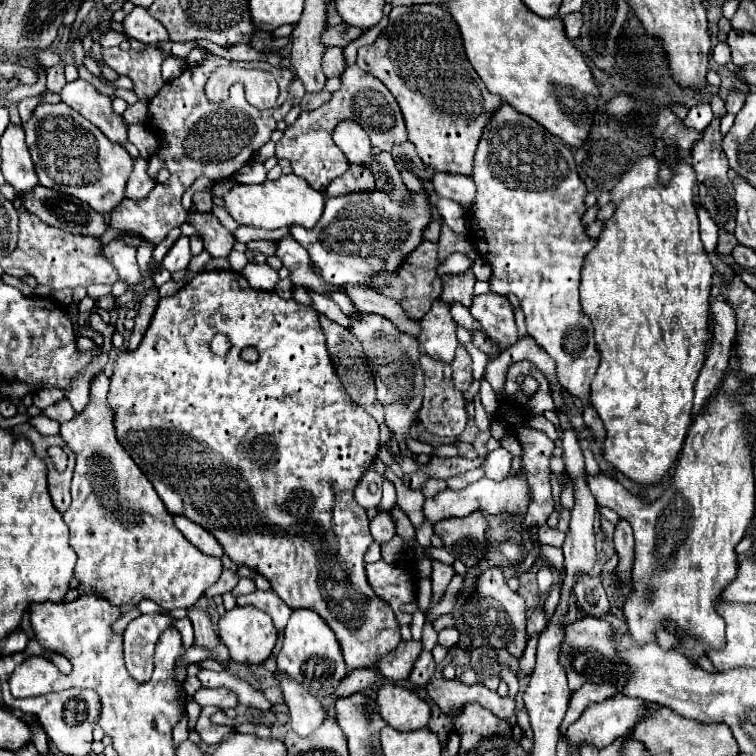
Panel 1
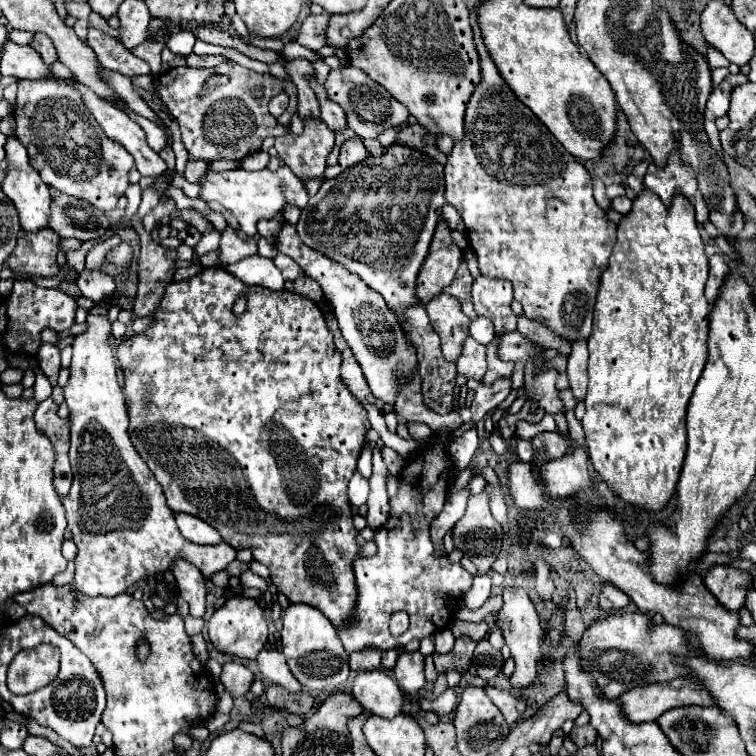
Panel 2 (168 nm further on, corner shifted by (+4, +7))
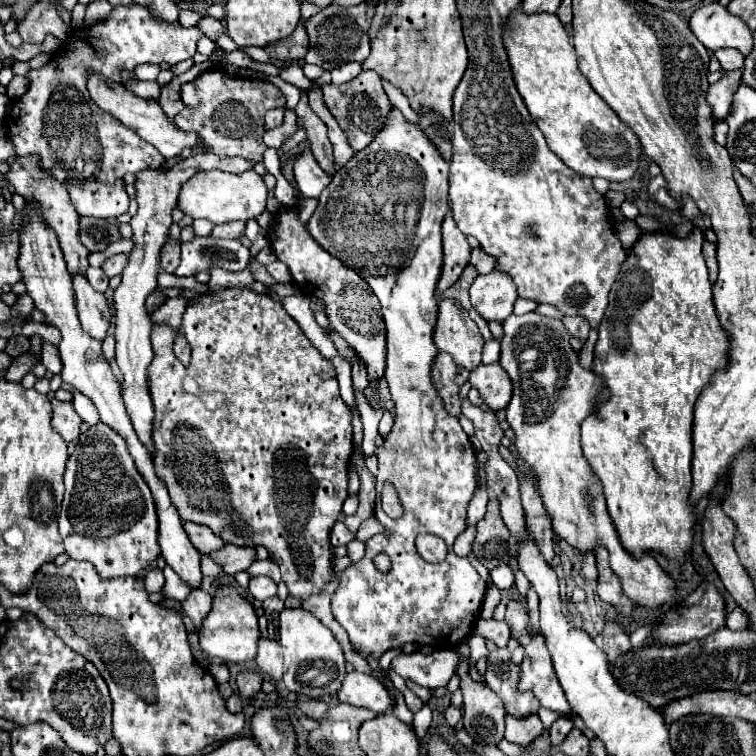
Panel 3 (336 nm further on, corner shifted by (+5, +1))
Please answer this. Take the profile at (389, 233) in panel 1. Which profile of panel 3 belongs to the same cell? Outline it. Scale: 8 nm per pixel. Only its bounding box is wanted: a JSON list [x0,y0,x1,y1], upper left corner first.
[307,107,485,657]

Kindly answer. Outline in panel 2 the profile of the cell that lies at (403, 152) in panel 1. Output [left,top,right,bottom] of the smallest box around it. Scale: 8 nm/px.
[396,123,446,165]

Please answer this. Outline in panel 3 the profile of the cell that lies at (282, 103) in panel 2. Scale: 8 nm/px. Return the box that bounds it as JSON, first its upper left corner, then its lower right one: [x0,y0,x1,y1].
[265,109,283,129]

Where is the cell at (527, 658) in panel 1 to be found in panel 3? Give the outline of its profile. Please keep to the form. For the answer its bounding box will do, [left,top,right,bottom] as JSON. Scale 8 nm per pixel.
[505,715,543,747]

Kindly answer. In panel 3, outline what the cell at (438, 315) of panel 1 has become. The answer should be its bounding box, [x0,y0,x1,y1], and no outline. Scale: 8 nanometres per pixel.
[435,299,483,369]

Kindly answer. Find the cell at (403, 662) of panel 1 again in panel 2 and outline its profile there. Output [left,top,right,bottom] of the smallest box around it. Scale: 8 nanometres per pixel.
[394,651,424,697]

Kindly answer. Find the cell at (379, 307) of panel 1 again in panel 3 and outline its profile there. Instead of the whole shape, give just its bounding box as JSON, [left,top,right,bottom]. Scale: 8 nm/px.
[431,353,469,417]

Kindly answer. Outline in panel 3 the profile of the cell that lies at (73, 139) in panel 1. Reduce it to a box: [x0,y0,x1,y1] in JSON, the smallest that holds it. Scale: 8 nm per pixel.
[5,1,203,219]

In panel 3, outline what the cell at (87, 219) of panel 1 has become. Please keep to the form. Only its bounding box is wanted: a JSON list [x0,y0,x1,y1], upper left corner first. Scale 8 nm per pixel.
[81,217,121,251]

